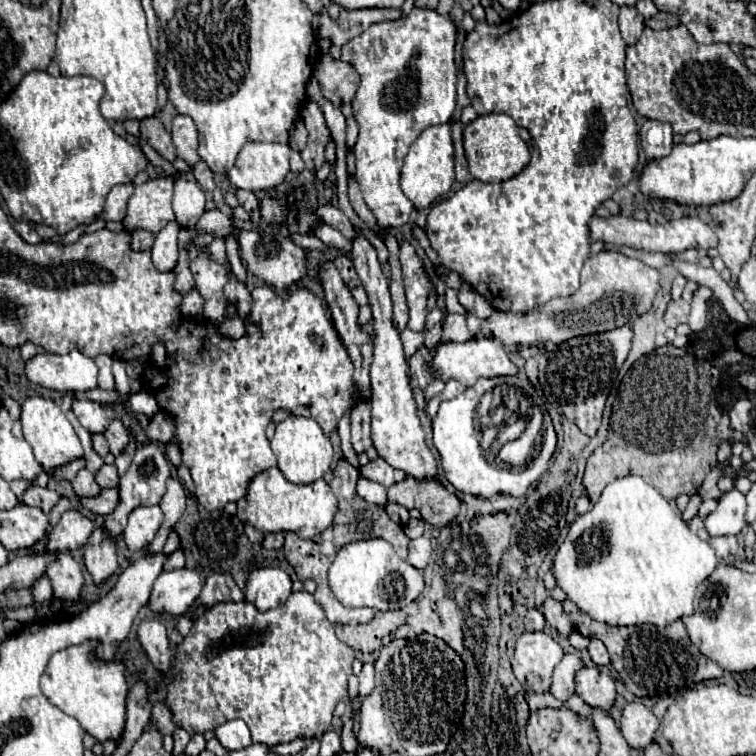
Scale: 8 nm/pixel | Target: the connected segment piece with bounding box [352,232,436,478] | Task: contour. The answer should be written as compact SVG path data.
M356 232L356 240L352 242L352 256L354 256L354 268L362 280L362 286L368 294L370 306L372 306L372 324L374 324L374 362L370 366L370 388L372 388L372 446L376 452L394 468L404 470L406 474L414 478L434 478L436 476L436 460L432 452L426 446L424 430L420 426L420 420L416 416L416 402L410 388L410 378L406 374L406 358L402 352L402 342L398 336L398 330L392 324L392 300L388 292L388 280L382 276L380 262L376 258L376 250L370 246L366 238L362 238L360 232Z

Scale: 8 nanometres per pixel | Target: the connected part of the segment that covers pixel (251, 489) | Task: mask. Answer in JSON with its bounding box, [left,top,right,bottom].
[238,468,336,540]

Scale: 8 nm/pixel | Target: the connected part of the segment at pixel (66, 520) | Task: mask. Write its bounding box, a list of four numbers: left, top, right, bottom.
[46,510,94,552]

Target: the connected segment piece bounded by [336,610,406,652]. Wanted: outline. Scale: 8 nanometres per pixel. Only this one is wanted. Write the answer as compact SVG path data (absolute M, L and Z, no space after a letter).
M402 610L376 612L376 616L368 624L358 626L336 626L336 636L358 652L374 652L382 648L382 638L390 636L400 624L406 622L406 614Z

